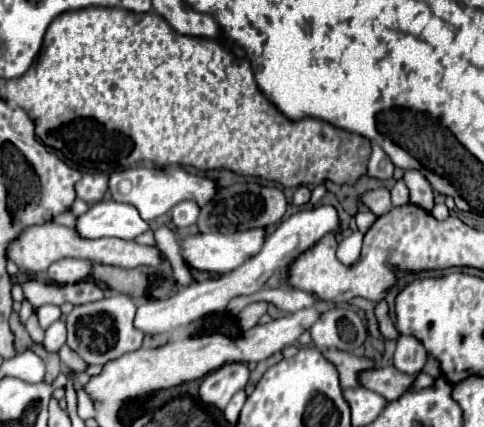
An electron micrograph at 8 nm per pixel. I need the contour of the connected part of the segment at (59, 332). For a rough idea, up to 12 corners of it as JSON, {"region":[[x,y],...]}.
{"region":[[59,319],[45,331],[47,351],[57,353],[67,339],[65,321]]}

